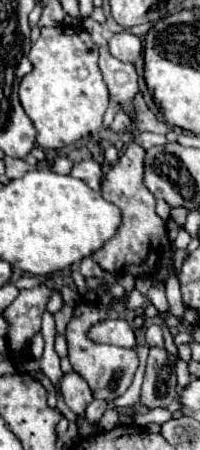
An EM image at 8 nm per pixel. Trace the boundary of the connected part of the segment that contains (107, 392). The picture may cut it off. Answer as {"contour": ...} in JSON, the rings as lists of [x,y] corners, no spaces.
{"contour":[[[127,296],[113,298],[113,302],[109,306],[99,304],[99,302],[91,302],[91,304],[81,302],[81,304],[77,304],[73,308],[73,318],[67,324],[65,338],[67,338],[67,348],[69,348],[69,362],[71,362],[73,370],[85,378],[85,382],[89,384],[95,400],[107,400],[107,402],[111,402],[111,400],[119,398],[131,386],[133,372],[139,366],[135,350],[113,348],[113,346],[107,346],[107,344],[97,344],[91,338],[87,338],[89,328],[95,326],[97,322],[103,322],[103,320],[109,320],[109,318],[123,318],[123,320],[131,322],[133,318],[137,318],[137,316],[143,314],[143,308],[129,310],[125,306],[125,302],[127,302]]]}

